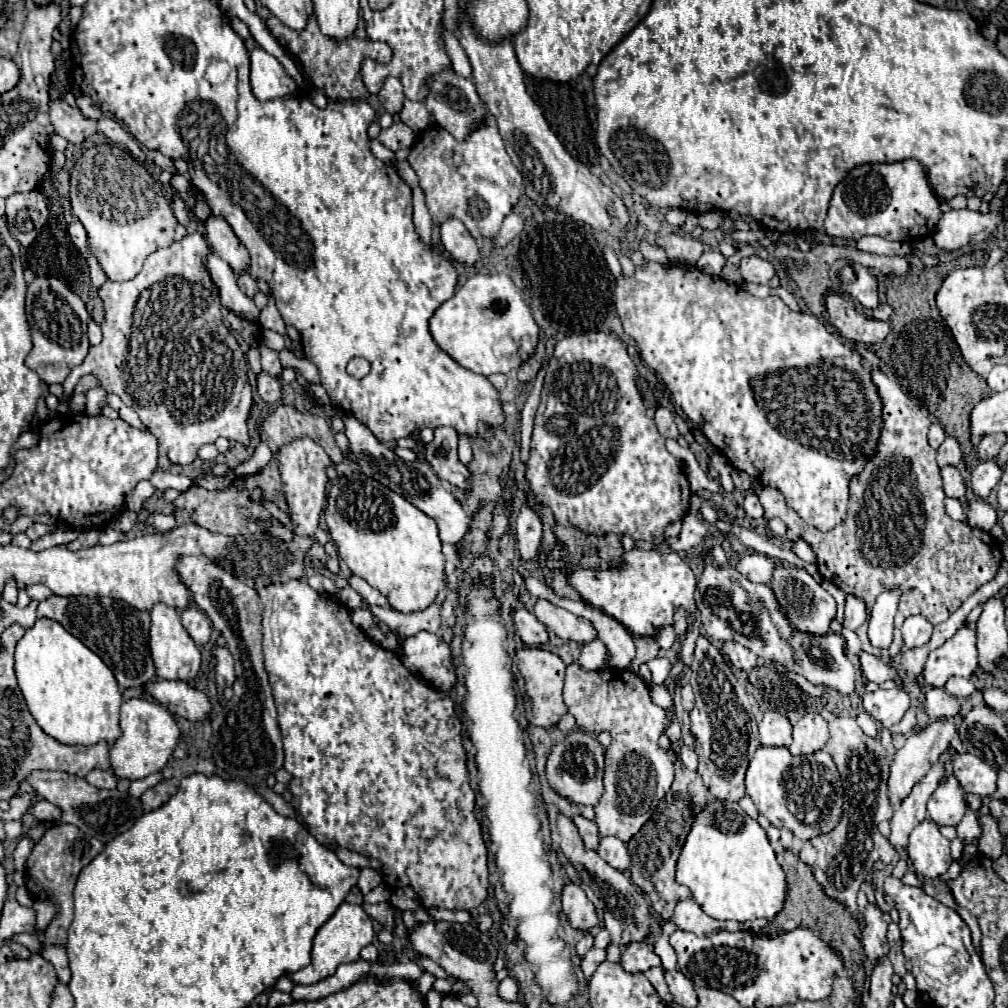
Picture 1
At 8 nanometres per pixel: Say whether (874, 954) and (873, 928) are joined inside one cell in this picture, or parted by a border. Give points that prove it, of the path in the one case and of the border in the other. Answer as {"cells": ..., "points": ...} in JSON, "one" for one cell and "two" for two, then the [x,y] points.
{"cells":"one","points":[[873,942]]}

